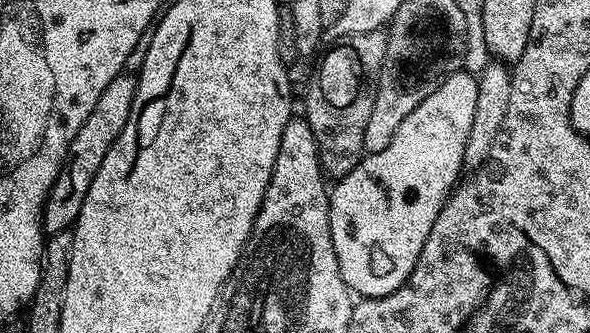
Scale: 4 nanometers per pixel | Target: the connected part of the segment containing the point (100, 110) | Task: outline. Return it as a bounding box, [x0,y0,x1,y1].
[42,74,138,233]

